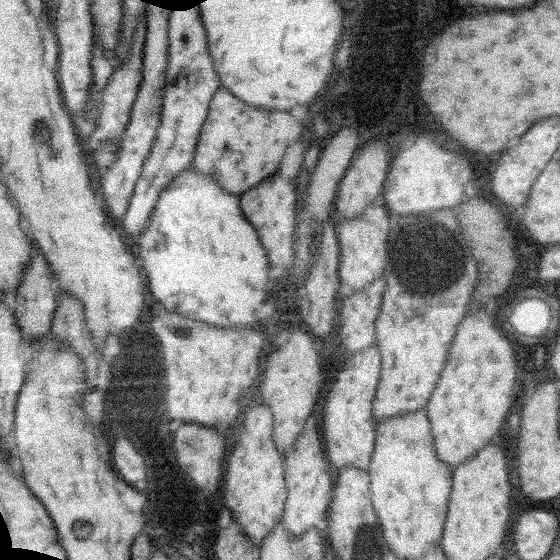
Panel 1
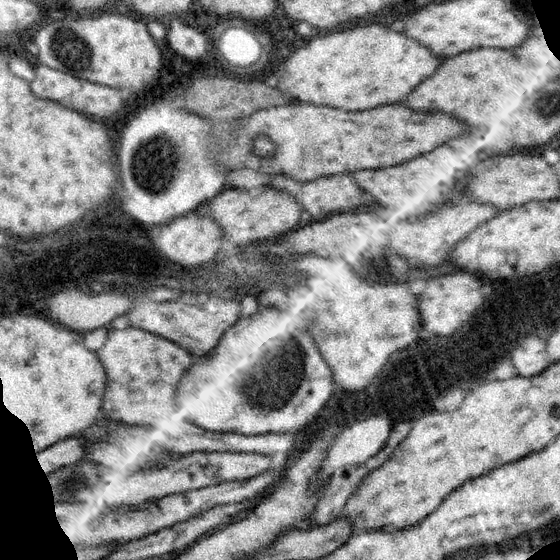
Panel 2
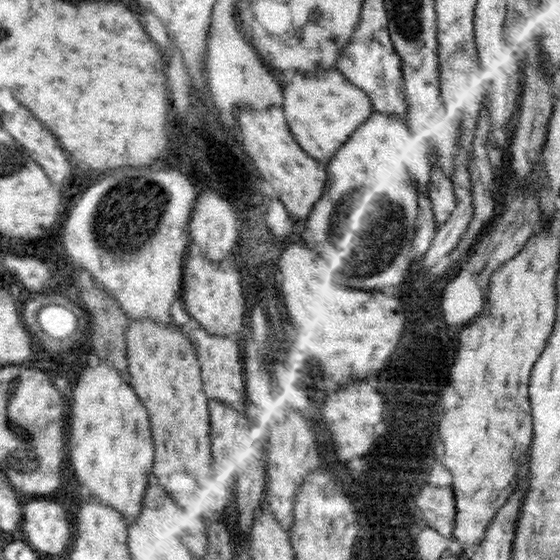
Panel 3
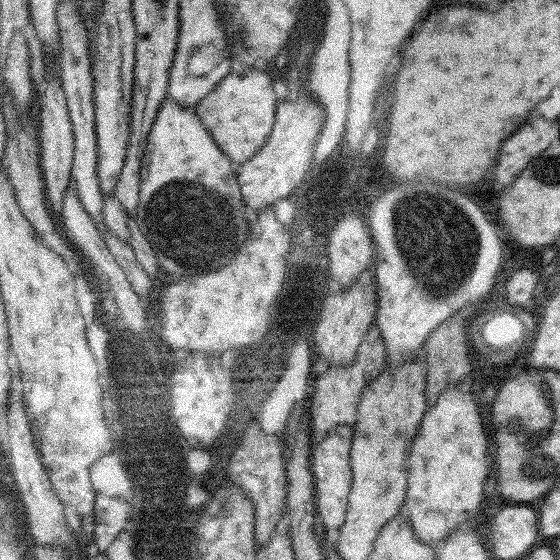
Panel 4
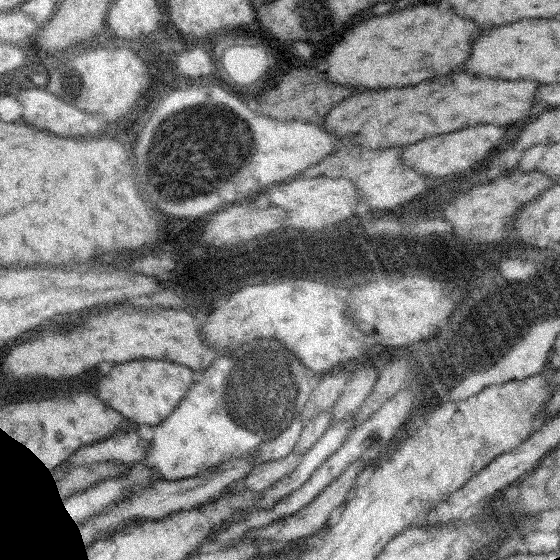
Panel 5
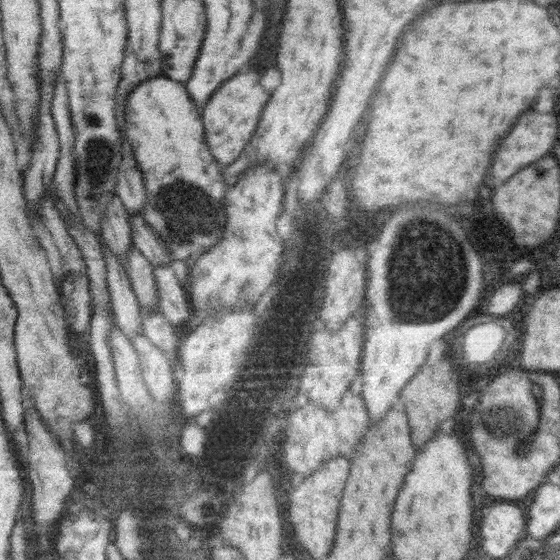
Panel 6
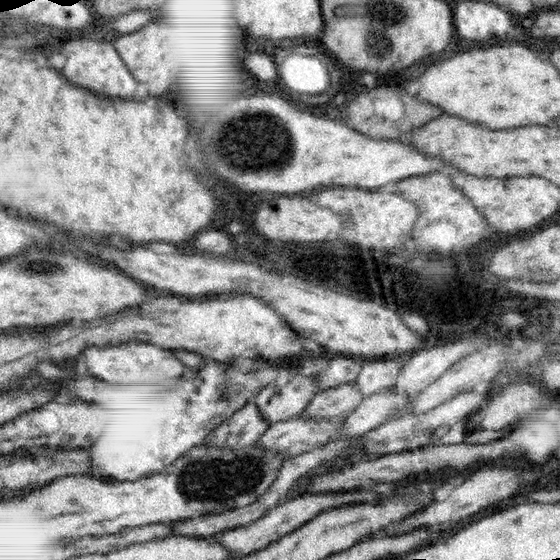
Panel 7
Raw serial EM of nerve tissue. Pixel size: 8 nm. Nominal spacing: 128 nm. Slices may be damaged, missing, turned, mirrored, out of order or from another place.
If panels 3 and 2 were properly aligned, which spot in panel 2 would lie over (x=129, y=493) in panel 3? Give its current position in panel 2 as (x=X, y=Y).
(x=434, y=68)

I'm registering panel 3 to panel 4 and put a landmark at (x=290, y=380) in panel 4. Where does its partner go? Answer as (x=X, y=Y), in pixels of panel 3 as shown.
(x=275, y=375)

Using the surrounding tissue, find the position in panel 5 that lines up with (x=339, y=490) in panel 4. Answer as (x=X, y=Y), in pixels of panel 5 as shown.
(x=446, y=139)

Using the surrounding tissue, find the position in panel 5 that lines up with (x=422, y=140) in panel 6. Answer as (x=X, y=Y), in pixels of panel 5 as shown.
(x=94, y=209)

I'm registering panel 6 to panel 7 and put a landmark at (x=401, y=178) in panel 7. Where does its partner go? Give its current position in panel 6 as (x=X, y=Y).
(x=356, y=419)

